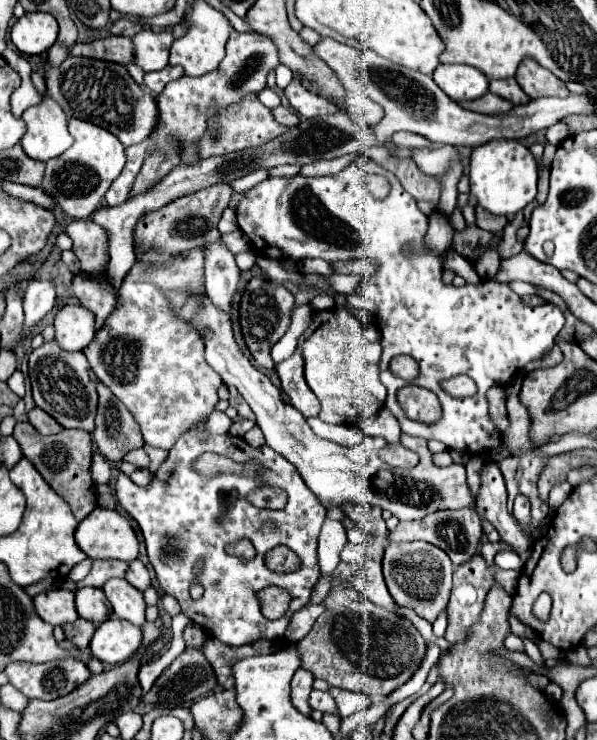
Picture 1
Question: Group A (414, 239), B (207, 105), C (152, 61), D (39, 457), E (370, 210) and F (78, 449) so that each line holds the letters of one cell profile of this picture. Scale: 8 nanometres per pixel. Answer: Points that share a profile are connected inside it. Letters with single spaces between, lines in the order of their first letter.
A E
B
C
D F

